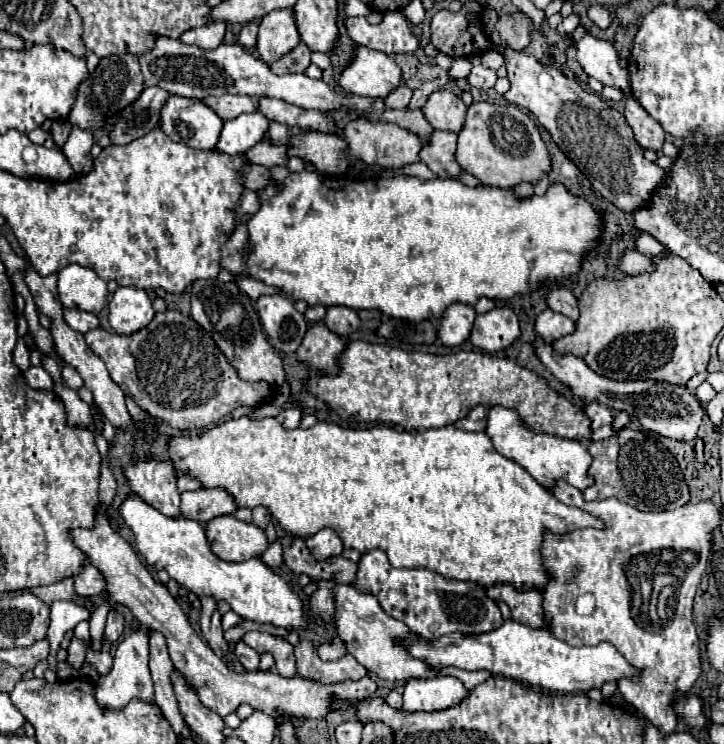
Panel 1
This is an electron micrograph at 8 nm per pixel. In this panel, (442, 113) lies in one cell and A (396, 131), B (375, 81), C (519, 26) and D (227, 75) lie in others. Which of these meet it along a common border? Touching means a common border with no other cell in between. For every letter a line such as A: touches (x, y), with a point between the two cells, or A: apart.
A: apart
B: apart
C: apart
D: touches (427, 119)

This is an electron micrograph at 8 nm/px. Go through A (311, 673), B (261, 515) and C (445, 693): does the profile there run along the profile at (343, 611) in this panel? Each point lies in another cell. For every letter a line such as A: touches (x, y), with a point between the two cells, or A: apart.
A: touches (358, 661)
B: apart
C: touches (440, 674)

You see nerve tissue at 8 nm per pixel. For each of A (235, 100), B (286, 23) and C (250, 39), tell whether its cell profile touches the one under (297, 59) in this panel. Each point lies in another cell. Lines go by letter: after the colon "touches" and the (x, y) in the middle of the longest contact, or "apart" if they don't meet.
A: apart
B: touches (285, 53)
C: apart

